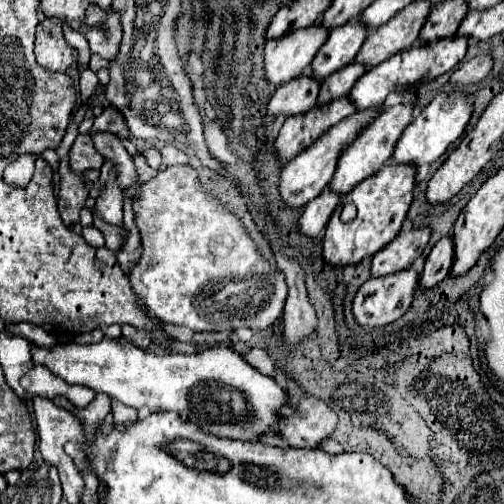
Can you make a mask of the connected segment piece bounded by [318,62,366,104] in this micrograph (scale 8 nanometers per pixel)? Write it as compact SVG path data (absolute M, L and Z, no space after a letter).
M350 62L342 70L336 70L334 74L330 74L330 78L324 78L318 104L328 104L330 100L346 96L352 90L354 82L364 74L364 70L366 66L358 66L358 62Z

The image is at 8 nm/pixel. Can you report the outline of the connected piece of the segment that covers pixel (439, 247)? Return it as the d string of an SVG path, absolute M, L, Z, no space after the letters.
M444 236L434 244L426 258L424 272L420 274L420 286L428 290L442 282L450 272L450 262L454 262L454 242L450 242L450 236Z

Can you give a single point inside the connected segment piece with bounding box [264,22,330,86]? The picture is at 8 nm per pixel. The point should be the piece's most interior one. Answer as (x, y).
(285, 58)

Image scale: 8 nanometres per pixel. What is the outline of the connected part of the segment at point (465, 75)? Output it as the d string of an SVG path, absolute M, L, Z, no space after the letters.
M482 54L482 56L474 56L468 62L462 62L454 72L450 82L452 84L474 84L478 80L482 80L490 70L492 70L492 56Z

